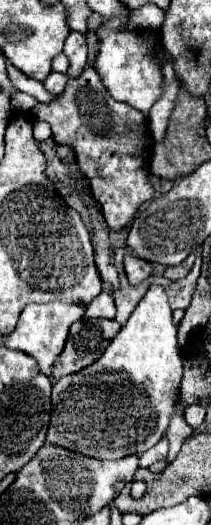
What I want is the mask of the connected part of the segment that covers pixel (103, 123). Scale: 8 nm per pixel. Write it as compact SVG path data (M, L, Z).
M87 67L79 77L71 77L59 99L37 103L31 115L51 125L55 143L73 149L77 165L89 179L91 193L101 205L107 225L115 231L129 225L135 211L153 197L153 187L143 167L143 151L147 145L145 115L127 103L115 101L103 87L95 67Z

